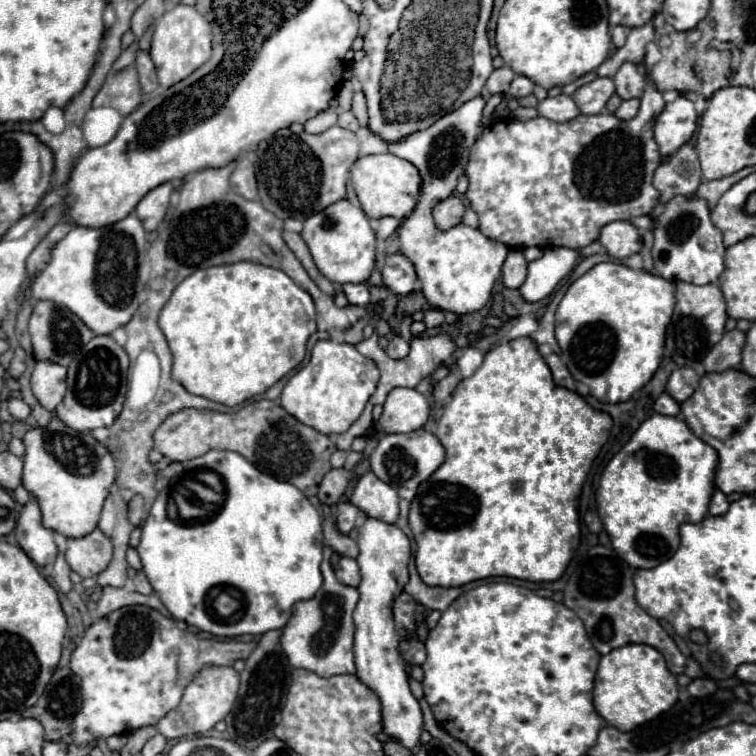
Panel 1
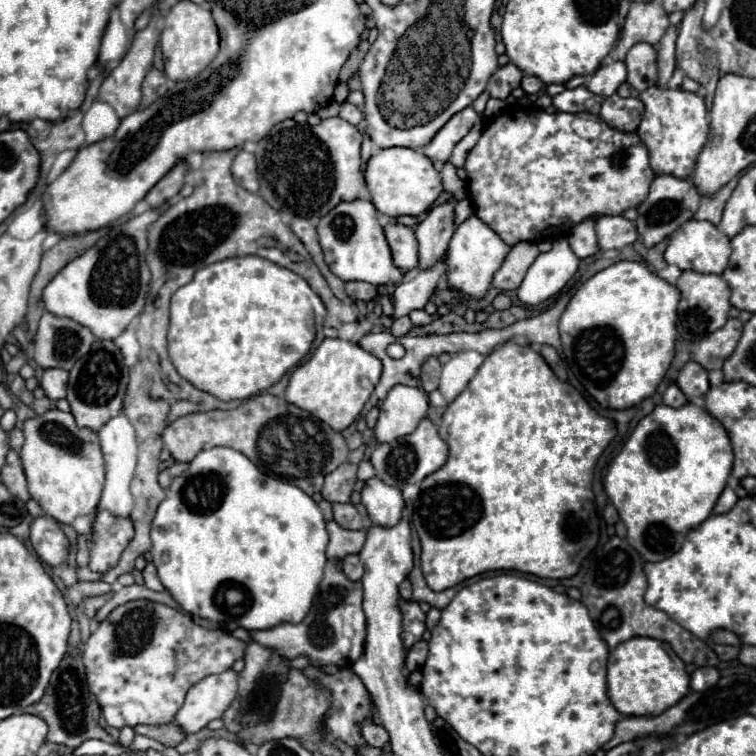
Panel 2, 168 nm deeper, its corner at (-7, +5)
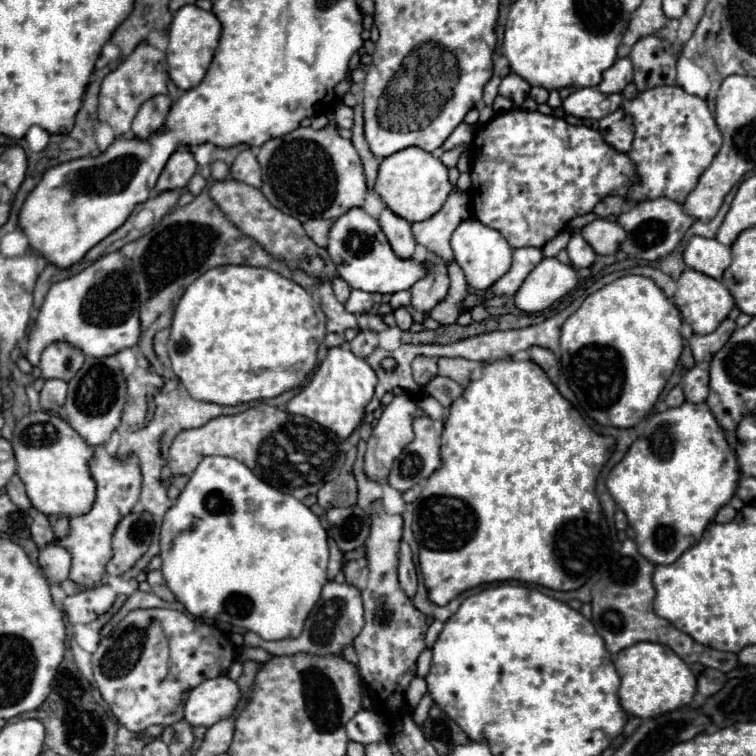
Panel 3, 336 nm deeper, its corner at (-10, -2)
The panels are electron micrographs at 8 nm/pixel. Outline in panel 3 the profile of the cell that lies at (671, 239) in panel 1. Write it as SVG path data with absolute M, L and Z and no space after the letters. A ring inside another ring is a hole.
M692 236L684 248L684 264L696 272L720 280L728 264L732 262L730 248L720 244L716 238Z

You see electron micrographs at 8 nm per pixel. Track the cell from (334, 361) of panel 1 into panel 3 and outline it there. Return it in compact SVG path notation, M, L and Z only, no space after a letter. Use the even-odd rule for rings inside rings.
M330 348L326 360L312 374L308 386L304 386L302 392L298 392L288 402L288 412L308 416L320 426L336 432L340 438L348 438L352 430L362 422L364 408L374 396L376 382L376 372L364 358L358 358L344 348Z

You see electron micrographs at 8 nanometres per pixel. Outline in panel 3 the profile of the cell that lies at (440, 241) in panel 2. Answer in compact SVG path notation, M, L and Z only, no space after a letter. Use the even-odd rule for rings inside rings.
M428 252L424 258L424 264L428 272L422 280L418 280L410 288L410 292L412 292L412 306L420 312L430 312L434 306L438 306L446 298L450 280L448 280L446 262L438 254Z

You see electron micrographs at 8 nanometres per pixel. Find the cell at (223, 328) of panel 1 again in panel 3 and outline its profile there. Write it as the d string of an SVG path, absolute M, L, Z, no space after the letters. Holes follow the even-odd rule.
M218 266L196 278L180 298L168 340L168 354L172 370L194 400L236 406L268 400L300 386L316 366L316 352L324 336L324 312L316 308L312 296L294 280L268 268Z

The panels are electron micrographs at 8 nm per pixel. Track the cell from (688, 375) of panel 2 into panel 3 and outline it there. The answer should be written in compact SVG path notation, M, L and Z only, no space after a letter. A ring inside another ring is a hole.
M694 366L692 370L686 372L686 376L682 378L680 386L684 390L684 396L688 402L692 404L702 404L708 398L708 370Z

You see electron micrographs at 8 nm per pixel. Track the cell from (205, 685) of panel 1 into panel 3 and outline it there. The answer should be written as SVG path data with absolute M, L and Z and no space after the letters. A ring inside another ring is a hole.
M218 676L202 682L190 690L184 720L190 726L214 726L216 722L228 718L240 700L240 688L228 676Z

